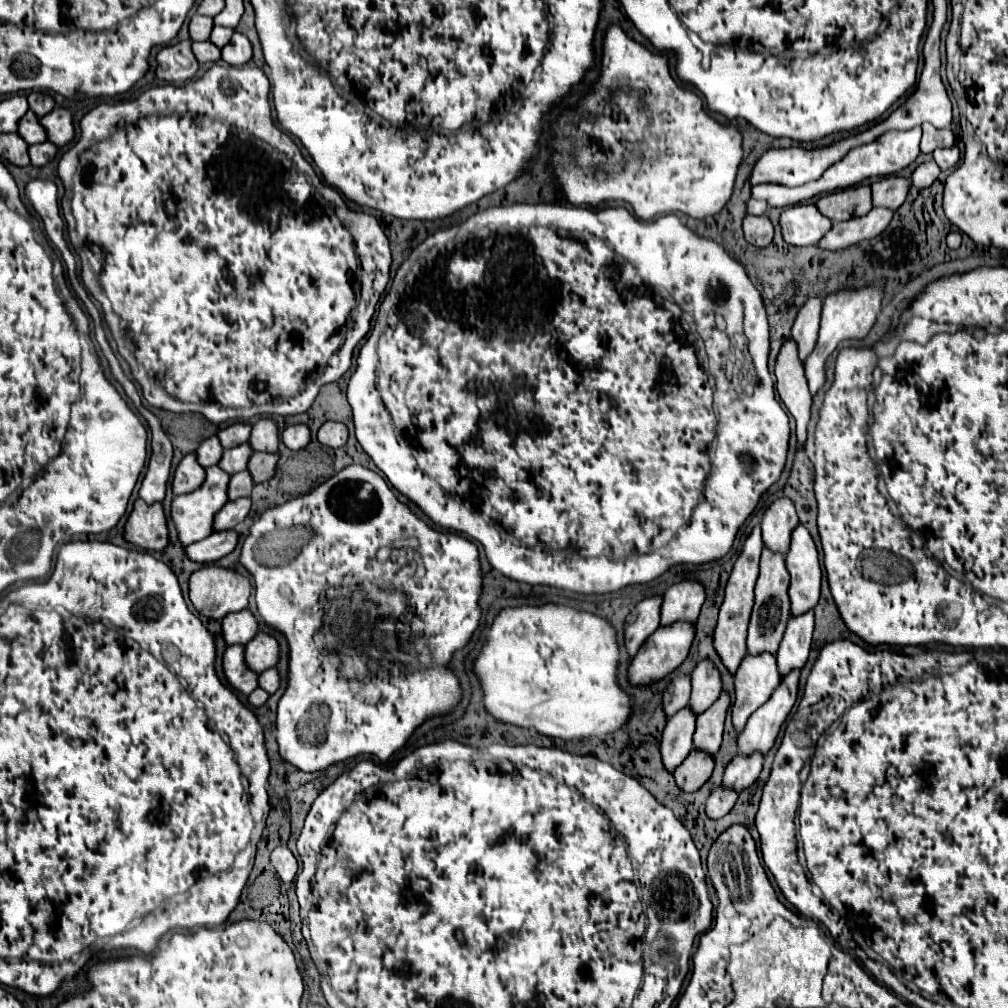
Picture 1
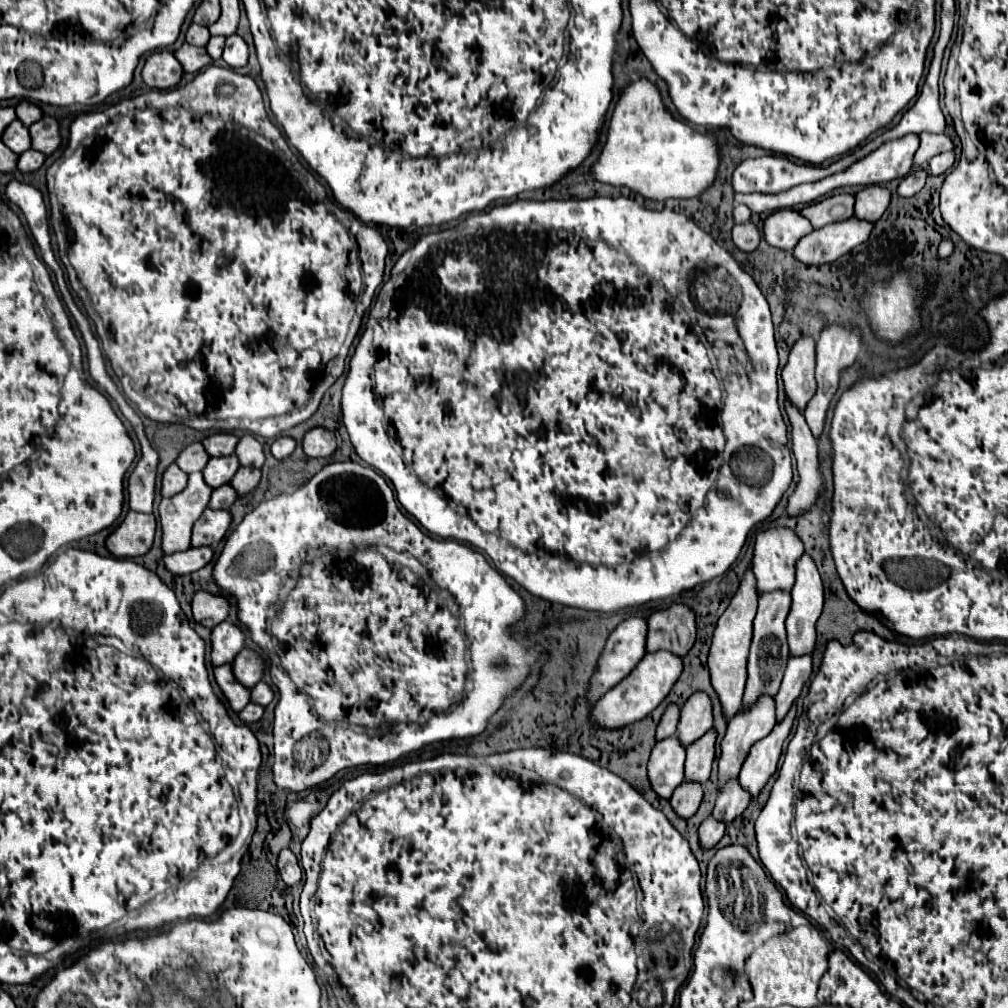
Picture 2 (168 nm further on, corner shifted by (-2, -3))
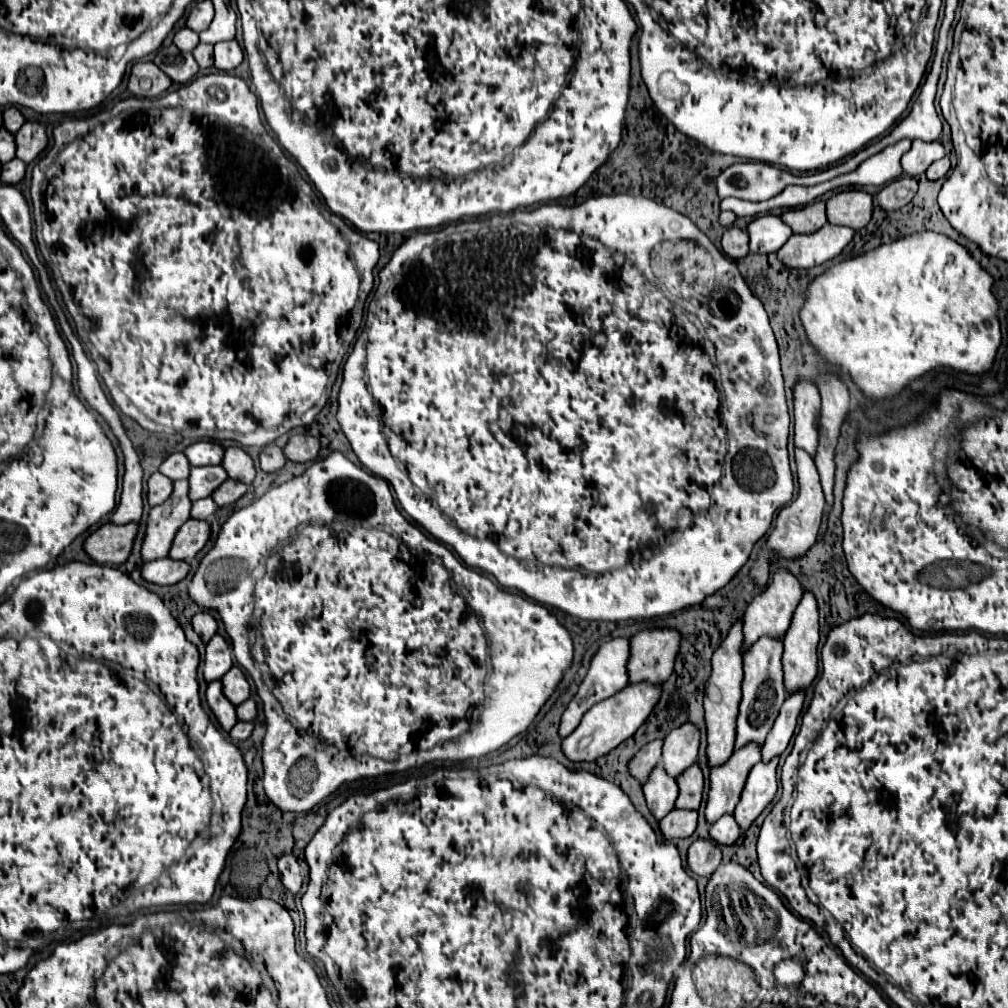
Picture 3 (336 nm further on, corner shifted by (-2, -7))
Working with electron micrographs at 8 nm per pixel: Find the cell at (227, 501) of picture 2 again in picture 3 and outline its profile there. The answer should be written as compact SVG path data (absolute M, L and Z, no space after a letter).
M207 497L207 499L199 499L199 501L193 503L191 517L195 517L195 519L209 519L215 511L217 511L217 503L211 497Z

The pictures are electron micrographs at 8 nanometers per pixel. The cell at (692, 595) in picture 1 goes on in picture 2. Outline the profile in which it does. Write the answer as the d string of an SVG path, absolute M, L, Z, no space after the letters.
M675 603L669 609L657 611L647 619L647 653L653 651L671 651L677 657L685 657L687 651L693 647L695 643L695 615L689 607Z

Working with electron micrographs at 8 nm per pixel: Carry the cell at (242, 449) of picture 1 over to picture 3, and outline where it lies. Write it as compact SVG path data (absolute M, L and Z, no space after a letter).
M223 465L193 467L191 475L189 475L189 497L191 497L191 501L213 495L213 491L225 479L227 479L227 471L223 471Z

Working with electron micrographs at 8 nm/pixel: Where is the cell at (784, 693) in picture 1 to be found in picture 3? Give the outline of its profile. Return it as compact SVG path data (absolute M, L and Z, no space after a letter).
M771 759L771 763L755 763L755 767L749 771L745 789L741 793L741 801L735 807L735 819L745 831L753 819L771 803L771 799L777 793L777 779L775 779L777 759Z

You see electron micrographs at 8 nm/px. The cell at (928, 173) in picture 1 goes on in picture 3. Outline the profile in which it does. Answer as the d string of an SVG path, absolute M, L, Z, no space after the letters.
M901 177L885 185L885 189L875 197L875 203L879 203L885 211L897 211L911 203L911 199L917 193L917 181L913 177Z

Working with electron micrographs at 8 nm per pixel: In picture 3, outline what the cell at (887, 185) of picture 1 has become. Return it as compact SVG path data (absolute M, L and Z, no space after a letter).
M843 191L827 201L827 219L833 225L863 229L873 215L873 197L865 191Z

